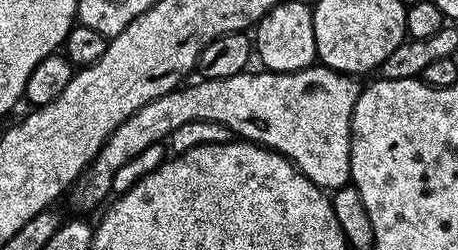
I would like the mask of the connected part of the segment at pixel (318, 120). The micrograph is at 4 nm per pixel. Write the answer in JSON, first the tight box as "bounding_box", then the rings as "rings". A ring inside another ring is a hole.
{"bounding_box":[75,63,361,209],"rings":[[[319,63],[293,73],[252,72],[245,71],[238,75],[230,75],[226,79],[213,77],[196,79],[193,85],[185,83],[179,89],[170,91],[146,103],[146,107],[134,111],[134,115],[130,115],[130,119],[126,119],[126,123],[119,125],[110,135],[110,139],[106,139],[102,151],[98,151],[96,160],[84,170],[84,176],[80,178],[78,188],[75,190],[77,207],[92,209],[95,205],[103,206],[112,193],[112,180],[114,175],[118,175],[118,167],[130,163],[130,159],[146,151],[146,147],[167,142],[172,134],[187,130],[201,121],[224,125],[237,138],[281,153],[291,165],[298,167],[298,171],[302,171],[302,175],[306,175],[306,179],[310,179],[320,189],[335,191],[349,184],[352,179],[350,171],[352,112],[354,103],[358,103],[361,82],[355,77],[349,77],[346,73],[335,73]]]}

